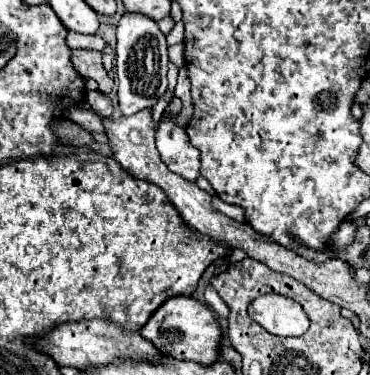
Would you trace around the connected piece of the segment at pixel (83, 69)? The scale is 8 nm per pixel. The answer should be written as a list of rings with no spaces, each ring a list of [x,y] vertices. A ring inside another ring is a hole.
[[[78,49],[72,53],[72,63],[74,67],[84,75],[84,77],[92,77],[98,83],[98,89],[104,91],[108,95],[113,87],[114,80],[108,77],[104,65],[102,65],[102,55],[98,51],[86,51],[86,49]]]

